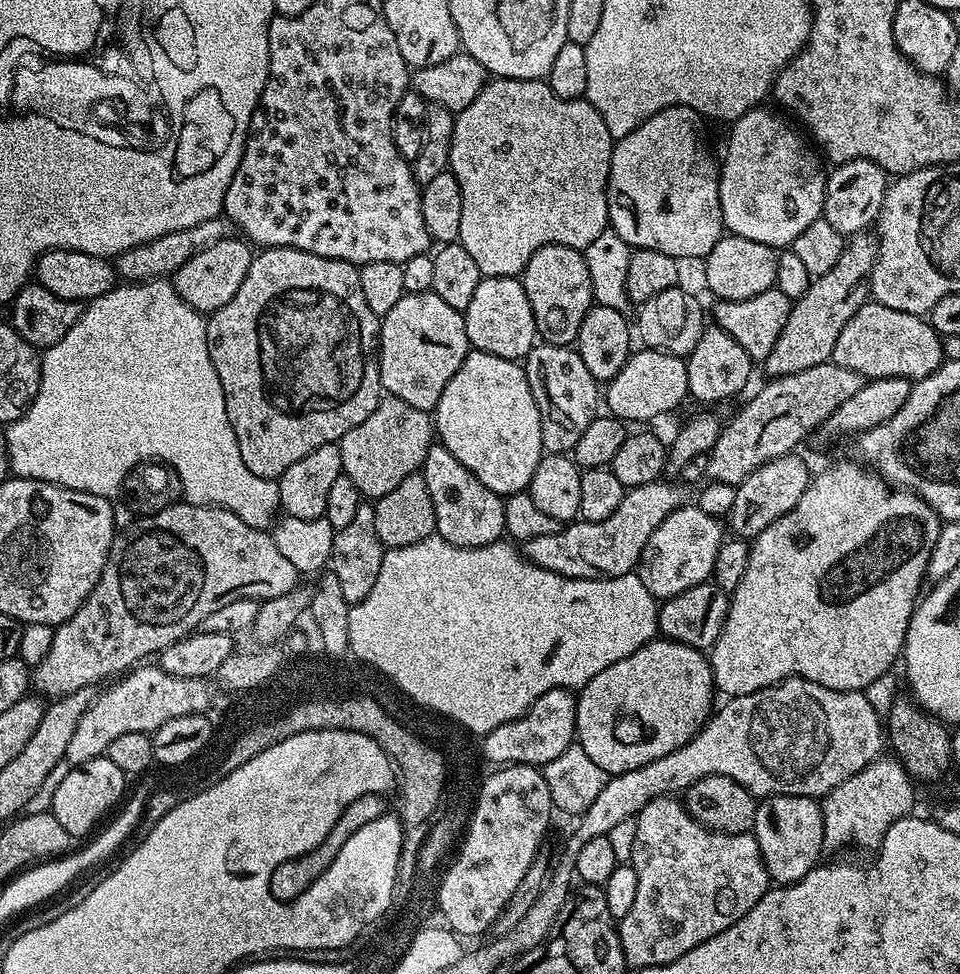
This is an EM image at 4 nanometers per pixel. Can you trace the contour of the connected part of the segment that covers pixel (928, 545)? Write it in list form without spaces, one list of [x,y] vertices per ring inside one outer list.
[[[844,460],[817,476],[815,473],[809,479],[806,494],[798,498],[798,506],[782,514],[782,518],[770,522],[770,526],[766,526],[766,530],[762,530],[762,534],[758,534],[751,541],[750,562],[746,562],[746,574],[742,574],[742,582],[738,582],[738,586],[730,593],[722,634],[718,634],[710,649],[712,683],[719,691],[721,688],[725,692],[725,697],[754,694],[788,679],[789,676],[800,676],[803,680],[818,682],[818,686],[826,686],[839,692],[863,692],[876,678],[893,671],[892,663],[901,659],[906,630],[910,626],[912,613],[916,610],[918,597],[925,587],[923,584],[926,584],[930,554],[934,554],[934,542],[938,542],[942,521],[936,509],[911,490],[893,490],[888,486],[876,488],[882,484],[882,480],[875,471],[872,472],[867,472],[860,464],[851,464],[850,461]]]

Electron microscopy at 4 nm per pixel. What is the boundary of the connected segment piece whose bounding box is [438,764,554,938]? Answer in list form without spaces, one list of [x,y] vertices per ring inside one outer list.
[[[509,764],[497,767],[485,778],[484,785],[476,796],[476,809],[473,812],[471,809],[466,835],[454,859],[438,880],[438,908],[440,906],[440,912],[444,915],[443,923],[457,936],[480,936],[491,929],[506,902],[510,902],[510,894],[518,890],[518,882],[522,882],[526,870],[530,870],[534,858],[541,851],[540,839],[547,834],[552,816],[554,817],[554,809],[550,786],[546,786],[546,778],[539,767],[530,764]]]

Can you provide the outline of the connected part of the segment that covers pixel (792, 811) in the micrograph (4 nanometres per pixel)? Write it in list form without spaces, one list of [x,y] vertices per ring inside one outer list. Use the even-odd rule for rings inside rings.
[[[766,796],[757,803],[752,832],[762,850],[762,862],[768,871],[769,881],[777,885],[797,884],[812,868],[821,863],[820,854],[825,853],[823,840],[823,810],[821,801],[811,796]]]

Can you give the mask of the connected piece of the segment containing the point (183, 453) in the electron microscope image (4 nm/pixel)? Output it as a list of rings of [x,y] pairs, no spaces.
[[[164,278],[149,282],[120,284],[104,296],[106,297],[106,308],[92,308],[92,340],[66,340],[62,338],[64,352],[60,352],[60,364],[46,364],[41,360],[40,385],[34,402],[28,407],[26,414],[22,414],[22,418],[7,425],[8,466],[11,475],[50,482],[70,490],[82,490],[86,494],[98,494],[112,498],[121,491],[126,474],[134,466],[158,459],[161,463],[172,467],[180,475],[180,481],[184,487],[182,496],[187,503],[225,508],[238,514],[238,518],[242,518],[242,522],[246,522],[246,526],[271,529],[277,523],[278,513],[281,511],[280,485],[276,480],[263,480],[262,477],[252,473],[246,467],[246,462],[242,462],[242,450],[238,450],[238,442],[234,438],[229,415],[226,414],[225,392],[222,390],[222,386],[218,382],[218,374],[210,362],[208,339],[206,338],[207,319],[181,299],[175,287]]]

